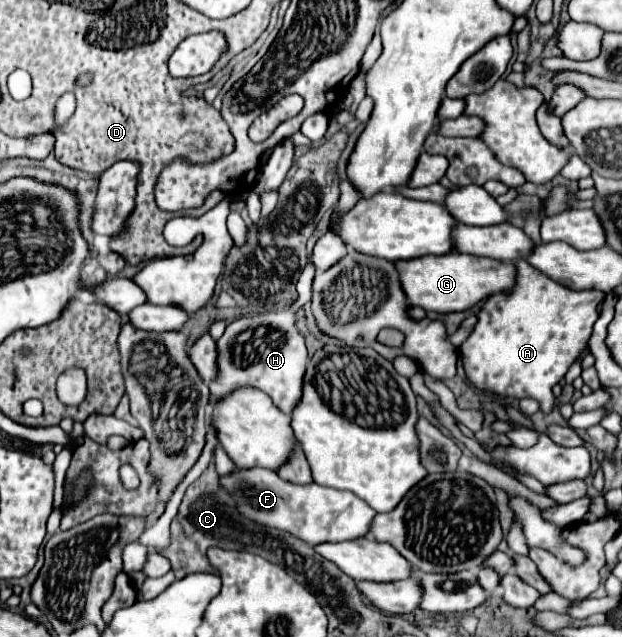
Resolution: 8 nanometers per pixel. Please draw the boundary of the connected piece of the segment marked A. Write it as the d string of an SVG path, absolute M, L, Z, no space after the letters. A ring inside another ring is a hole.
M526 260L516 264L518 278L510 294L490 296L478 312L478 324L460 346L470 384L498 396L536 398L544 412L552 410L552 386L588 348L592 326L598 320L598 306L604 292L570 290L544 276Z

